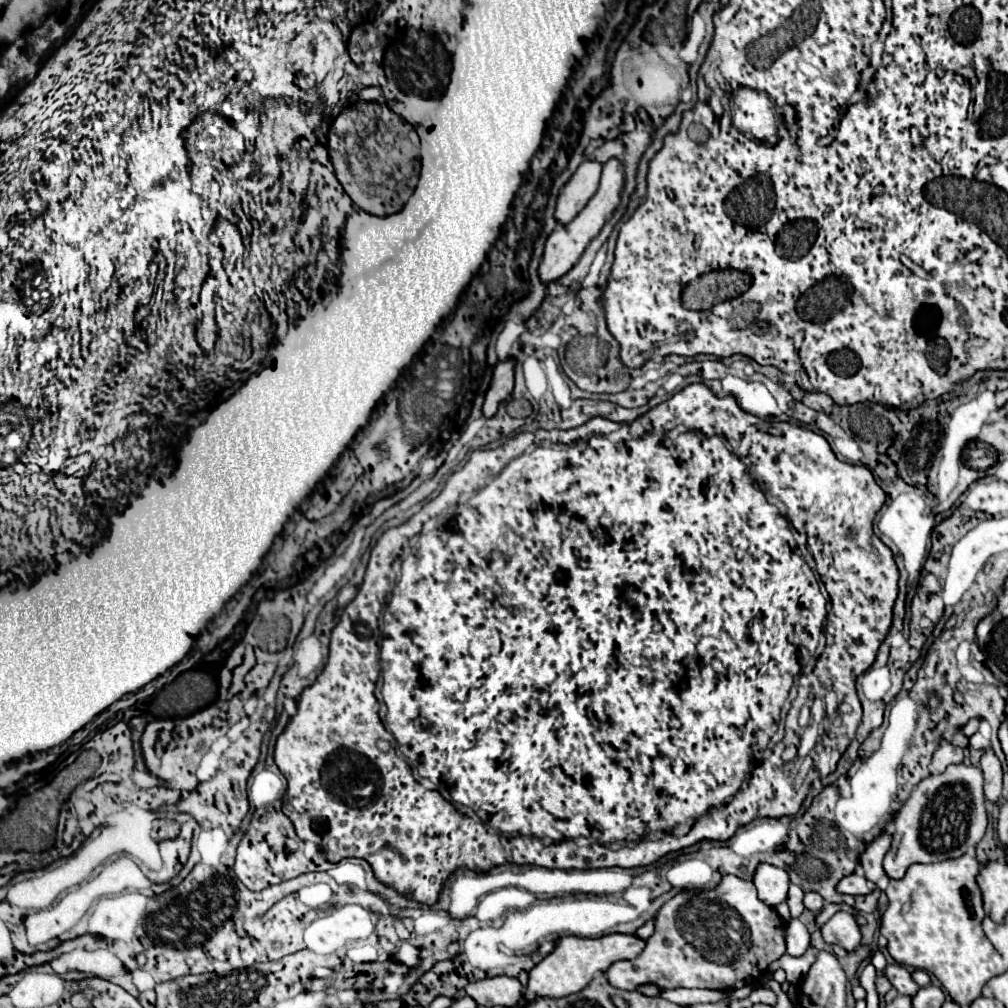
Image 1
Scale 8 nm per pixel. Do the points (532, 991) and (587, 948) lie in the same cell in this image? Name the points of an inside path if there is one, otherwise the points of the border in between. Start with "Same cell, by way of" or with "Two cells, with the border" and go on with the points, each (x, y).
Same cell, by way of (561, 971)

